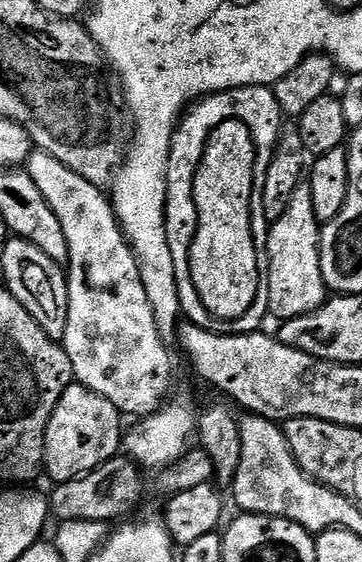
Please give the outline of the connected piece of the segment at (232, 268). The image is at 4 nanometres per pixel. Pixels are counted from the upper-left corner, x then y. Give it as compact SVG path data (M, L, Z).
M233 118L220 124L209 137L204 156L193 180L193 198L196 200L197 231L189 250L189 272L193 287L200 296L205 310L213 318L231 322L244 316L262 289L264 278L255 247L251 220L251 196L254 191L254 176L257 173L257 155L251 132L243 121Z

